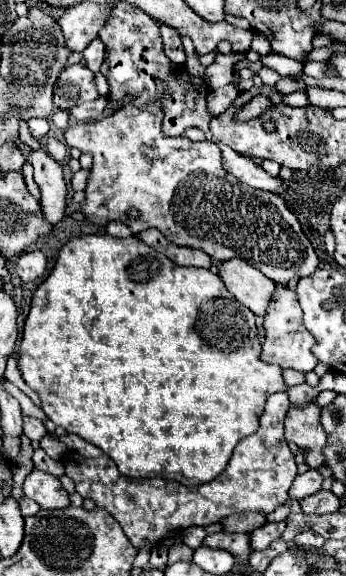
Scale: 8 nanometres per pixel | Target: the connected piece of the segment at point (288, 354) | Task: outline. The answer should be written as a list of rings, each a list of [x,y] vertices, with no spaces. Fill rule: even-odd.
[[[284,287],[276,289],[266,309],[264,329],[266,329],[266,341],[262,345],[262,359],[266,363],[280,365],[282,369],[292,367],[302,373],[312,371],[316,367],[316,355],[312,355],[312,347],[316,345],[316,339],[312,339],[312,333],[304,327],[302,309],[298,305],[298,297],[294,291],[288,291]]]

